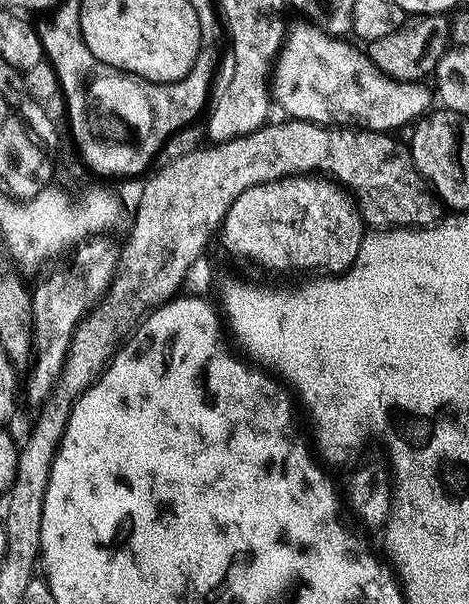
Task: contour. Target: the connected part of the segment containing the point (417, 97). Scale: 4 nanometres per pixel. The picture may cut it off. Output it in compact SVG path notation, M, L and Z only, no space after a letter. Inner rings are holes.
M317 26L295 28L288 31L283 48L276 57L269 90L274 103L286 111L290 119L310 120L312 124L332 127L350 127L370 132L394 132L393 130L420 119L431 107L433 98L426 83L395 80L377 68L364 49L353 48L346 39L330 37Z

